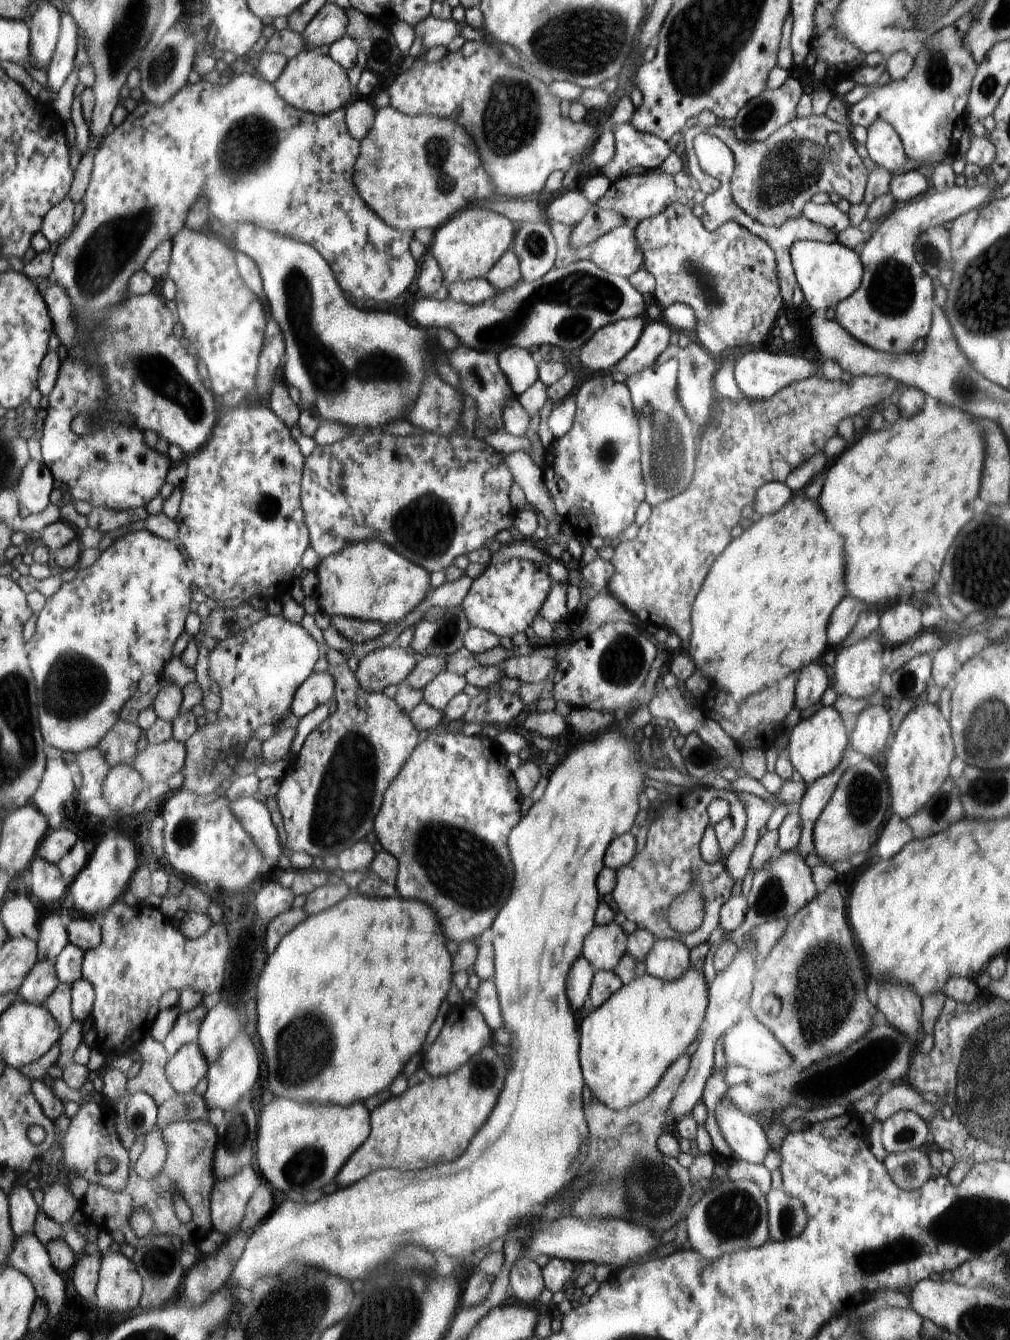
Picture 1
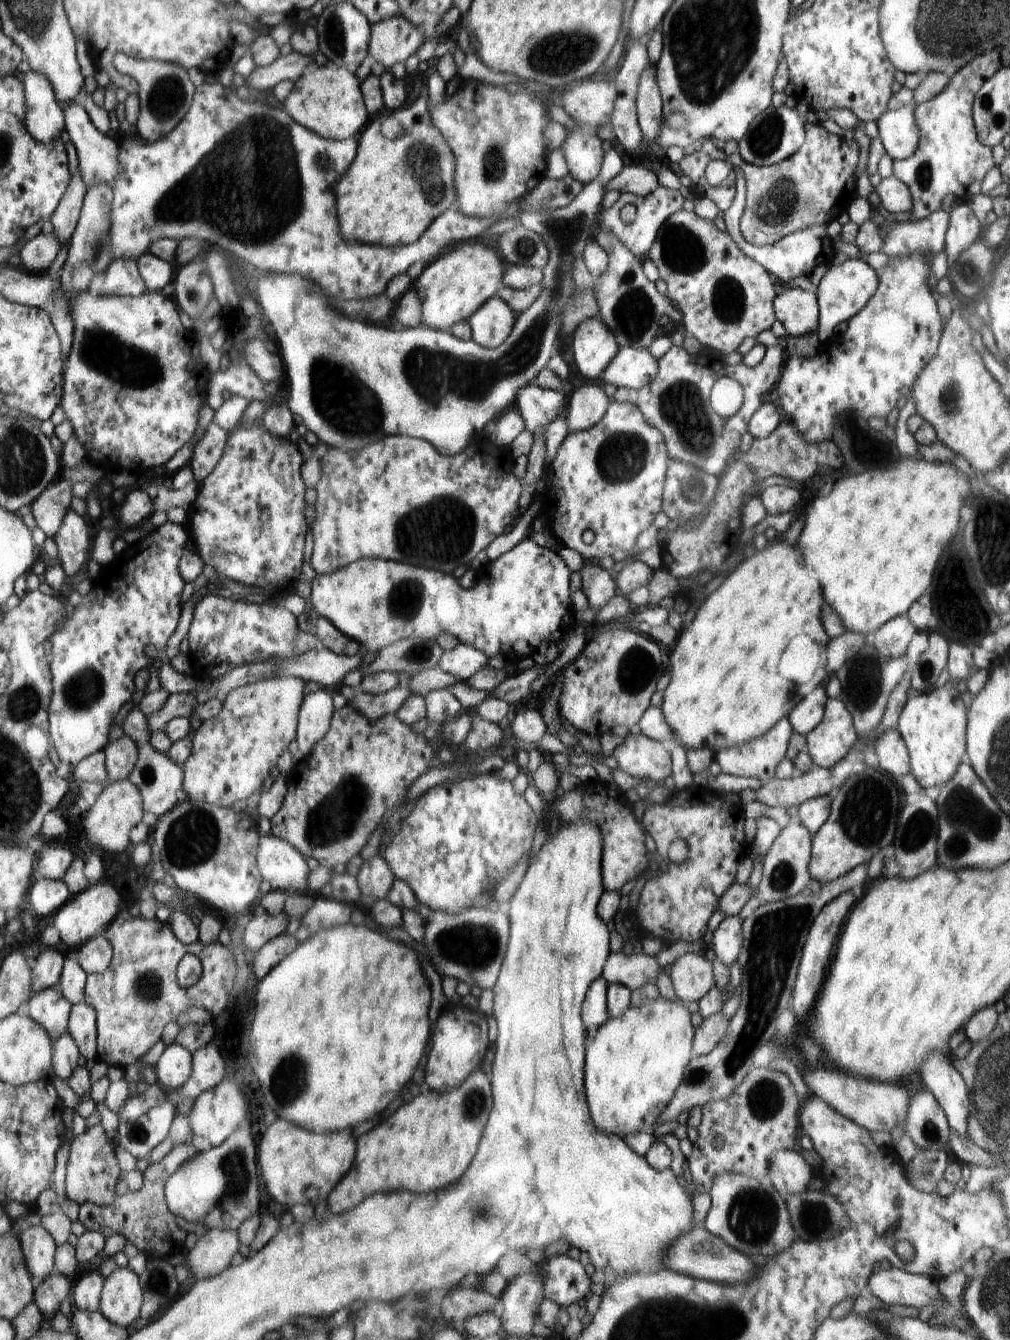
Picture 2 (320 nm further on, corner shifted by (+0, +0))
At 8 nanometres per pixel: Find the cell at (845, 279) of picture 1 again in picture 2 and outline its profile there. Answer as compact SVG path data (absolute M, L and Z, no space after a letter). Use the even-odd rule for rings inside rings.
M849 259L842 262L840 266L833 263L828 266L826 274L820 280L816 296L819 307L819 341L831 339L834 328L841 322L852 319L858 312L863 311L868 300L879 289L879 273L874 271L863 259Z

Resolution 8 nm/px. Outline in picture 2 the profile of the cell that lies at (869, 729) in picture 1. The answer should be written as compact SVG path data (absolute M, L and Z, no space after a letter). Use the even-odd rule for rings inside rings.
M886 730L878 736L874 742L874 751L878 756L879 768L888 772L901 782L902 776L908 774L911 768L911 760L908 760L907 746L902 742L902 736L897 730Z

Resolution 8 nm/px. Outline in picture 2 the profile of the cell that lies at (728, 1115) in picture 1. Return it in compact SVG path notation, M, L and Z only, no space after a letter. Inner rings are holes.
M778 1150L770 1156L767 1181L780 1192L798 1194L804 1192L812 1180L810 1166L796 1150Z

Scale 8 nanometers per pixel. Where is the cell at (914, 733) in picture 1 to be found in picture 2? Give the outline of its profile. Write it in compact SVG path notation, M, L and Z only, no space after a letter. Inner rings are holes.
M952 681L910 698L900 714L897 731L907 742L910 773L923 791L953 779L967 750L967 737L966 706L956 686L952 686Z

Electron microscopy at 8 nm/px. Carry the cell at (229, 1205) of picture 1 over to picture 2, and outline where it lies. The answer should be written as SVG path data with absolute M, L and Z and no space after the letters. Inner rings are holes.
M212 1228L199 1235L196 1247L190 1251L187 1264L196 1278L213 1278L230 1266L238 1252L239 1234L234 1230Z

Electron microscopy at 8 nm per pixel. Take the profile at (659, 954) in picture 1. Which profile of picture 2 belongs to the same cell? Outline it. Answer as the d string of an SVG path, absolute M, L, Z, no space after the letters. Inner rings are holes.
M684 954L672 962L670 978L677 998L683 1003L699 1002L716 983L710 961L700 954Z

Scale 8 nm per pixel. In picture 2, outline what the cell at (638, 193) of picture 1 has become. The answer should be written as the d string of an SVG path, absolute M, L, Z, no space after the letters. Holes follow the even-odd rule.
M658 186L648 196L636 196L636 194L630 194L630 192L622 192L612 208L602 211L602 226L606 230L614 232L620 238L620 242L634 254L634 257L638 256L638 259L644 260L646 252L652 248L652 244L655 244L660 228L663 227L670 216L675 215L682 208L682 202L684 202L684 198L682 198L679 190L670 190L662 186ZM627 206L634 207L634 210L636 210L636 216L634 216L632 222L623 220L622 211Z

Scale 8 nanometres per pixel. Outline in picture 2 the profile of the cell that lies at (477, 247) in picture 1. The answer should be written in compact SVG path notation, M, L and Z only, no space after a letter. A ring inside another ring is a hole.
M474 240L460 242L443 256L426 262L422 275L415 282L425 327L449 332L452 324L467 321L487 303L488 298L494 296L502 284L502 264L492 249L485 245Z

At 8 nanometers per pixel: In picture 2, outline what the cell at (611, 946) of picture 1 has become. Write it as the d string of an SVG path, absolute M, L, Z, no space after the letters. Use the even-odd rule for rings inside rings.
M612 952L604 964L603 978L607 983L620 984L632 991L650 982L655 984L660 970L663 969L654 956Z

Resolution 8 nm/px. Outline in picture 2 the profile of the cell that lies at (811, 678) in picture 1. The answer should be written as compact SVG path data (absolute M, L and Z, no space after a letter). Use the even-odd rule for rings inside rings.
M822 686L806 694L804 699L790 710L787 717L794 732L806 737L810 730L814 730L822 721L826 702L827 692Z

